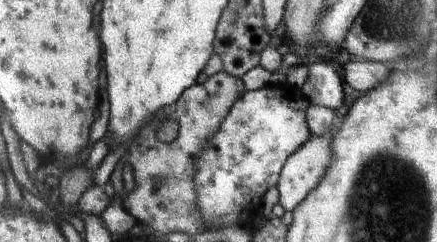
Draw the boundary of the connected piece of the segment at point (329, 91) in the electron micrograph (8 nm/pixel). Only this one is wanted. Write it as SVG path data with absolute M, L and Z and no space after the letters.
M310 63L309 75L300 90L311 104L322 105L333 111L344 102L343 76L338 75L331 64Z

